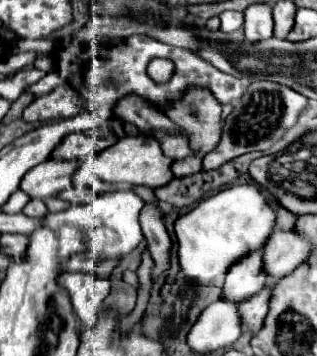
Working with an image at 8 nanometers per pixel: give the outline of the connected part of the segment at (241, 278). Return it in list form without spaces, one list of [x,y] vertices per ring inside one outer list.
[[[248,253],[240,261],[232,265],[232,269],[226,275],[224,283],[224,299],[226,301],[236,301],[242,303],[248,297],[256,295],[264,285],[266,285],[266,269],[262,261],[262,253]]]

